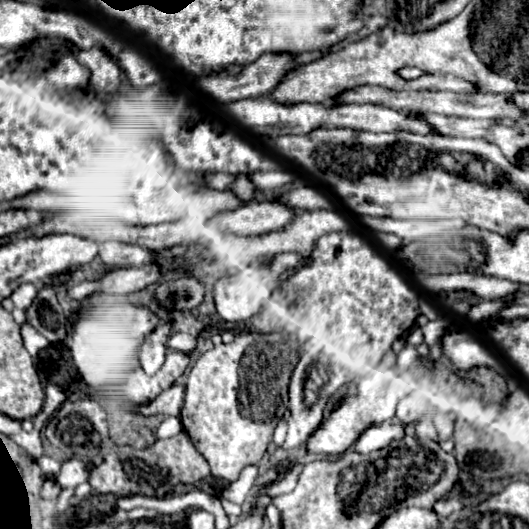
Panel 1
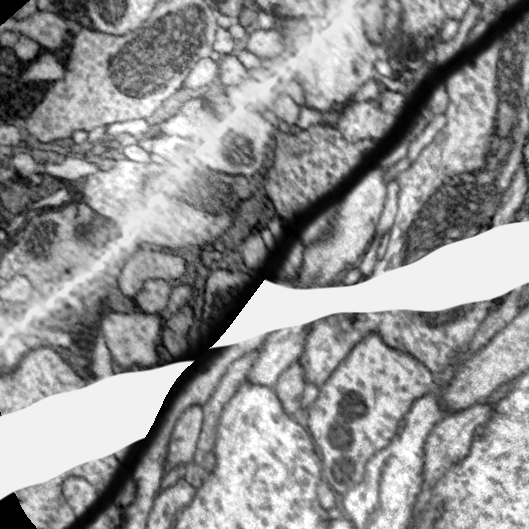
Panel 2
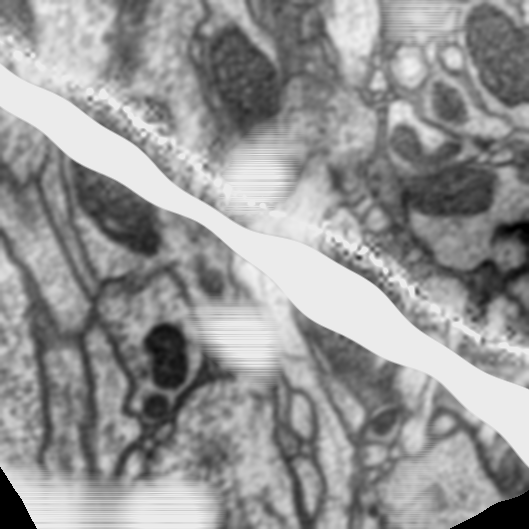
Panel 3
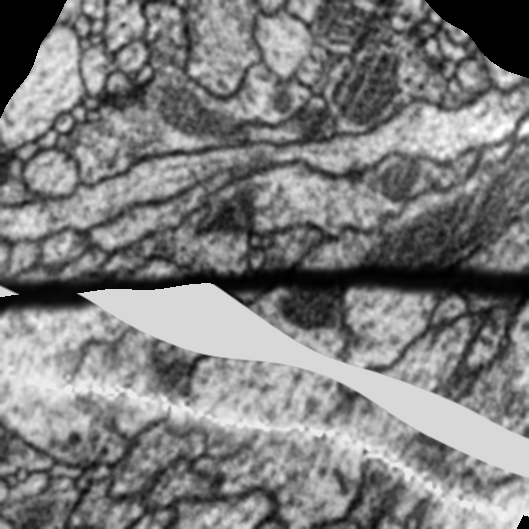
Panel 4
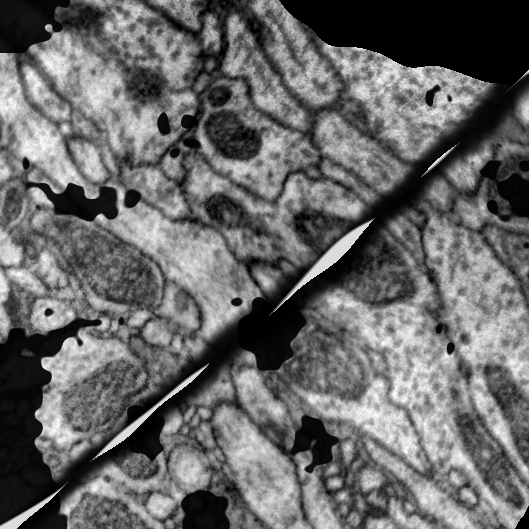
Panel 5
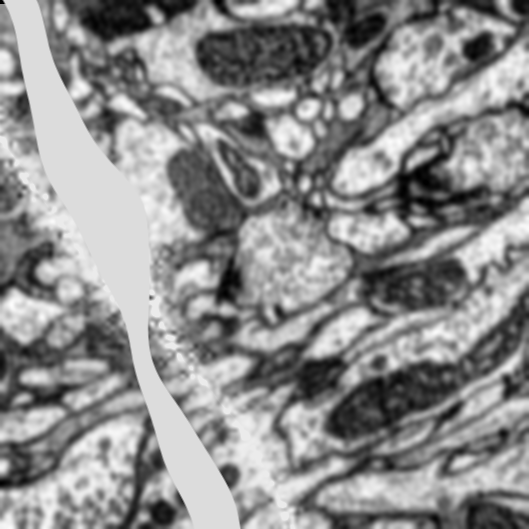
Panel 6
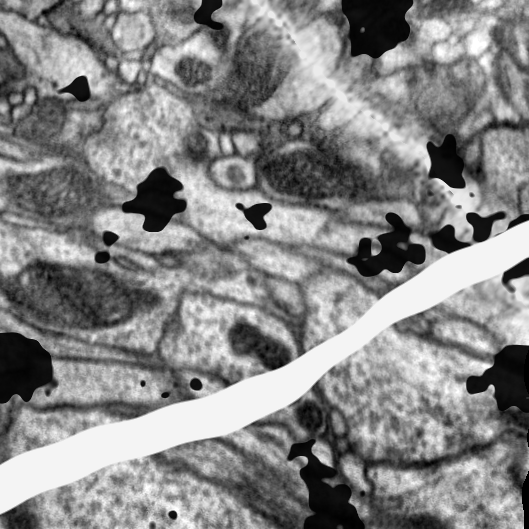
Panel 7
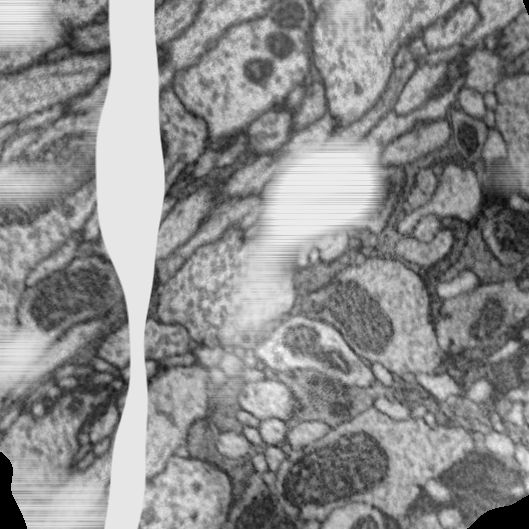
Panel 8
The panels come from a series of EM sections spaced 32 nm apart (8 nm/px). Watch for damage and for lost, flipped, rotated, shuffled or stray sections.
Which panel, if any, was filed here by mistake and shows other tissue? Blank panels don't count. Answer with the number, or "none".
4

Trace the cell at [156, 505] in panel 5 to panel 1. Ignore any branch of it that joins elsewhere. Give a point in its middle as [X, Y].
[376, 436]

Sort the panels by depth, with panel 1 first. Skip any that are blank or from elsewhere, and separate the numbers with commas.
1, 6, 8, 2, 7, 3, 5

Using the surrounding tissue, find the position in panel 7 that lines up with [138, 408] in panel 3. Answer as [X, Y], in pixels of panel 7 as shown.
[304, 433]

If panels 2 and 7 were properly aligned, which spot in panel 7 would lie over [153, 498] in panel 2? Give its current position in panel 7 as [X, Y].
[471, 318]

